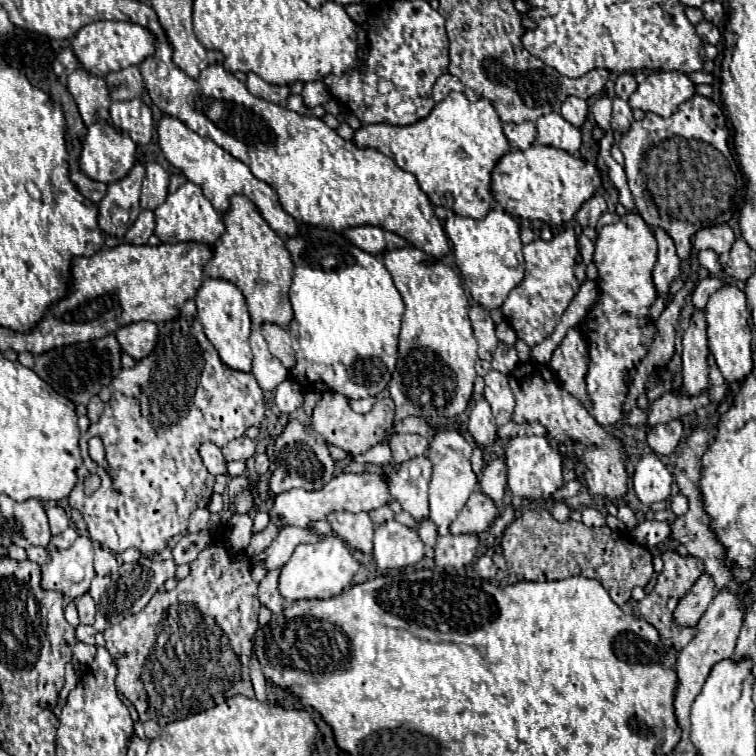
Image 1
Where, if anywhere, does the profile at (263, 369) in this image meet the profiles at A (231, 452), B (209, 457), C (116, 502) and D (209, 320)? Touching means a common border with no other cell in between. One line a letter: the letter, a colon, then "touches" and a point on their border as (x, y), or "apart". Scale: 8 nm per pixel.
A: apart
B: apart
C: touches (257, 381)
D: touches (251, 350)

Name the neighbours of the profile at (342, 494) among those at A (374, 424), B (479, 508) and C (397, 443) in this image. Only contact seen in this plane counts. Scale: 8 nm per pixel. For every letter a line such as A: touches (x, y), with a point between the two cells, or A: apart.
A: apart
B: apart
C: apart

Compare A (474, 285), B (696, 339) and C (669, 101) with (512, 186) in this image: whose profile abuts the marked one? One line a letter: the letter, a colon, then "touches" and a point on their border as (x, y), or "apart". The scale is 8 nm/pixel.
A: touches (507, 211)
B: apart
C: apart

